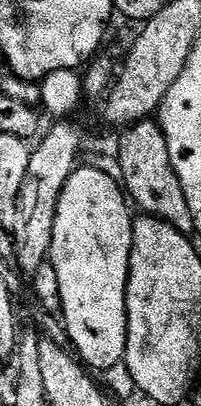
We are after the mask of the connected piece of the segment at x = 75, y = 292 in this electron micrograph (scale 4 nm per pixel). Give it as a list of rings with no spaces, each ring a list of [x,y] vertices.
[[[80,165],[72,172],[62,189],[58,213],[54,217],[50,271],[58,279],[64,319],[62,327],[68,332],[75,354],[96,373],[109,371],[114,365],[124,362],[128,340],[128,266],[134,222],[134,215],[128,212],[128,207],[130,208],[130,203],[123,186],[116,184],[106,173],[99,172],[91,165]]]

